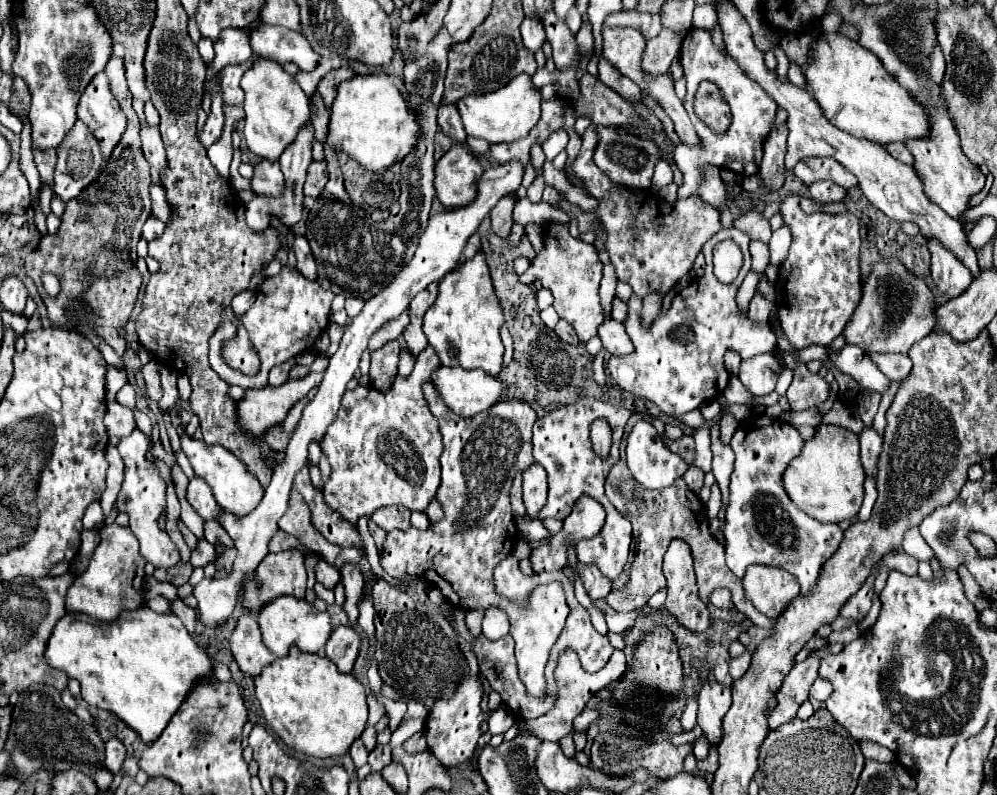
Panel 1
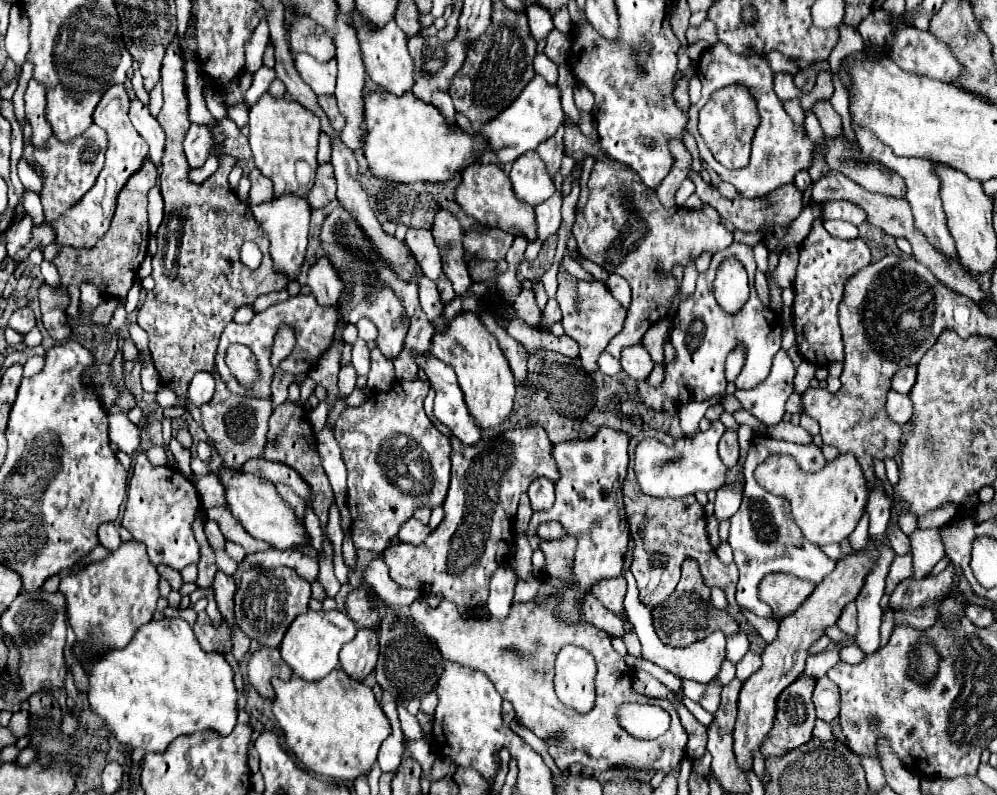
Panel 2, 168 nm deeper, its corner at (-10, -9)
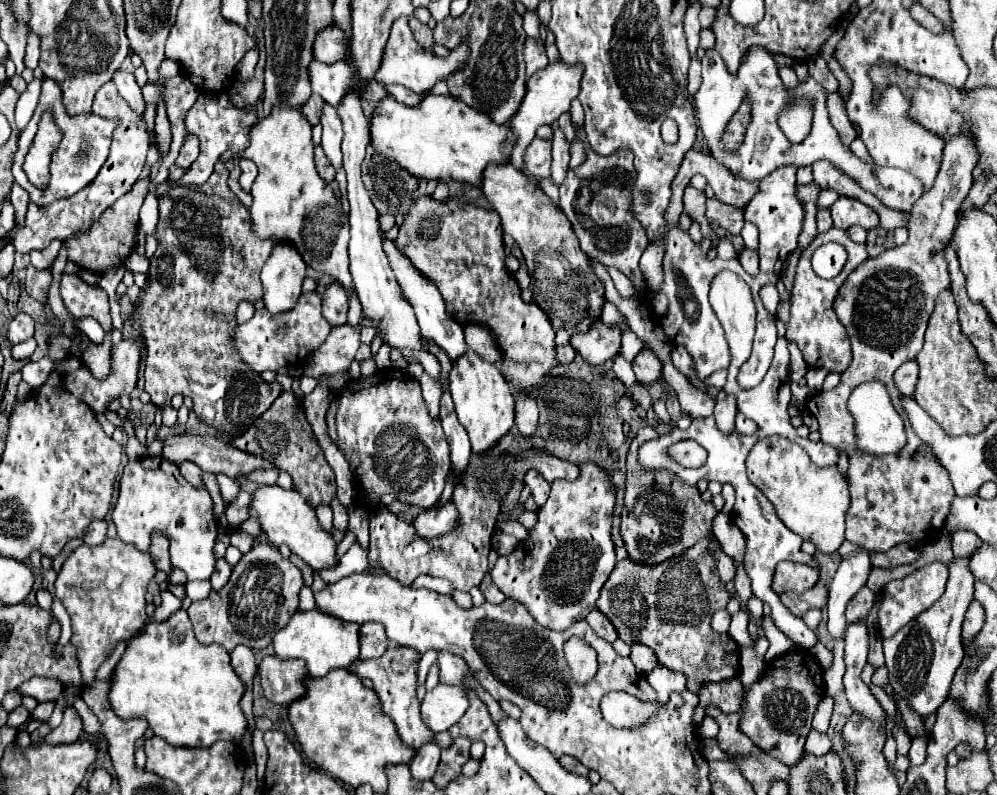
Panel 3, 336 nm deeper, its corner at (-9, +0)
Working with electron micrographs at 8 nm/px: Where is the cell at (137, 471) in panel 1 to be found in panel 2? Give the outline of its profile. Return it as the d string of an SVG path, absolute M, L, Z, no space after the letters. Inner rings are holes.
M146 453L136 457L132 477L128 483L128 499L122 517L122 525L130 529L136 541L142 541L148 547L148 555L152 565L168 565L176 571L182 571L186 565L196 563L200 559L198 543L190 531L190 523L194 521L200 509L200 499L196 487L176 469L154 467Z

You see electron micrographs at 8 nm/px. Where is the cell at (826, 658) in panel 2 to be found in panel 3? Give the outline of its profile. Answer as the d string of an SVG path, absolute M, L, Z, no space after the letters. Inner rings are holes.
M859 550L853 558L847 558L839 564L835 578L829 586L829 632L833 638L841 638L847 622L845 622L845 608L849 600L865 586L871 572L871 562L867 550Z

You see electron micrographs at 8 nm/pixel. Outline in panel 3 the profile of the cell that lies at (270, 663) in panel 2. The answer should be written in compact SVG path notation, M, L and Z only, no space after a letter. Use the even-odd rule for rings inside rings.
M265 656L259 666L261 688L265 698L273 704L291 704L305 696L307 666L303 660L281 660L277 656Z

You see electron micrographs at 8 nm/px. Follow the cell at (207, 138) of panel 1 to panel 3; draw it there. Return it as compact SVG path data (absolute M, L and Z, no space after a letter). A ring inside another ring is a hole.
M189 134L189 138L185 140L185 144L183 144L183 148L181 148L175 164L179 168L189 168L195 162L197 154L199 154L199 142L197 142L197 138L193 134Z

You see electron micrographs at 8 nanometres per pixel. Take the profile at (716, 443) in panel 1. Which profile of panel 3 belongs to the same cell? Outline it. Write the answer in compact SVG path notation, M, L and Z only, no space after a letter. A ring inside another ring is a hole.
M727 396L725 400L715 404L715 420L721 432L731 432L735 428L735 414L737 414L737 406L735 406L735 396Z

